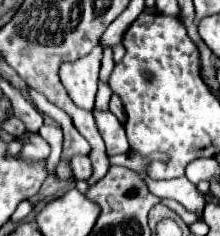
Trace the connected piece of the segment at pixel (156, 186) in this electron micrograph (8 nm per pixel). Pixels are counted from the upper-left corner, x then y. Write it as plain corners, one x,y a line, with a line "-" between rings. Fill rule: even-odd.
142,175
142,179
148,183
148,189
158,195
158,197
174,197
188,209
194,211
198,215
198,219
202,219
202,211
204,211
204,195
198,191
198,187
194,183
190,183
186,177
174,177
174,179
166,179
166,181
154,181
146,175

